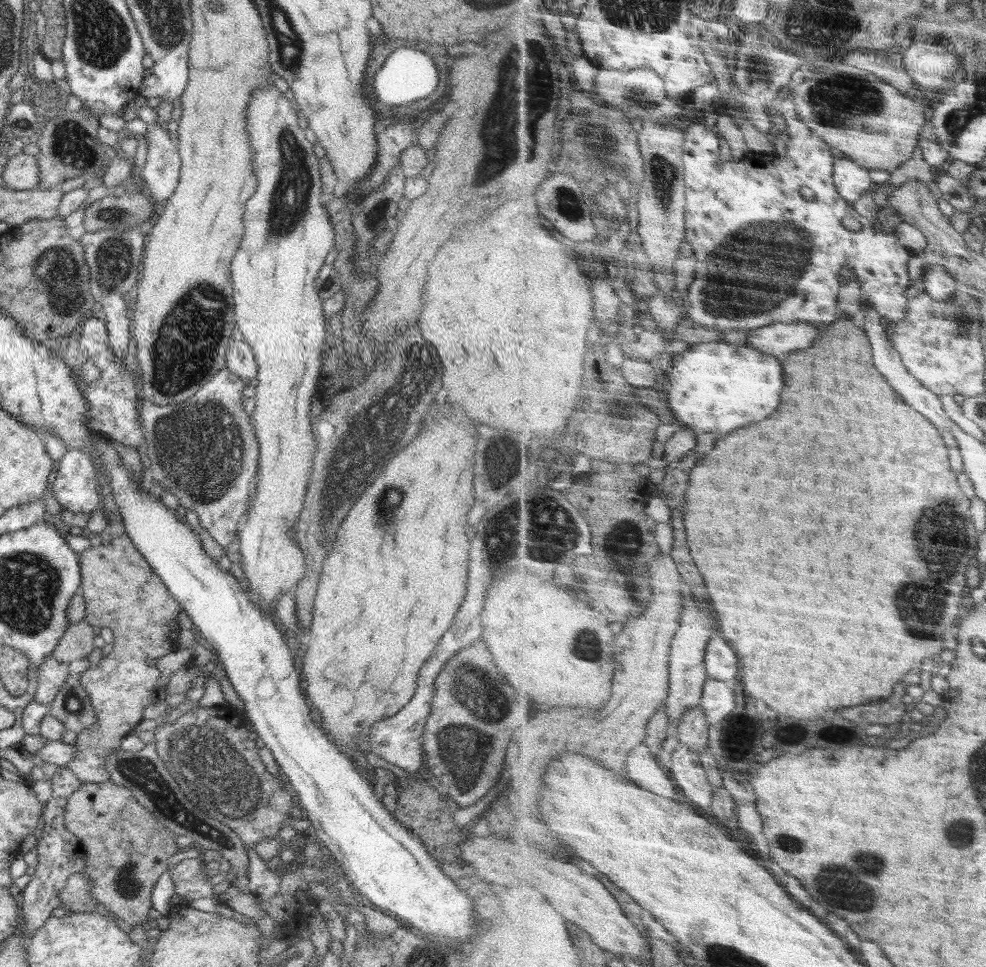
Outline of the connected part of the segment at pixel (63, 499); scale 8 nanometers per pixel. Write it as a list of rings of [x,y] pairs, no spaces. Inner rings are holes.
[[[67,449],[58,472],[52,475],[50,491],[63,509],[76,513],[101,510],[97,468],[84,449]]]

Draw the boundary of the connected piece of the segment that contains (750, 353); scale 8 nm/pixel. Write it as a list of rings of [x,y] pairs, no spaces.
[[[712,341],[709,343],[697,344],[682,354],[676,354],[676,356],[674,356],[674,368],[668,370],[668,374],[671,376],[671,385],[666,385],[665,396],[667,396],[668,404],[670,404],[674,416],[680,424],[682,424],[682,428],[696,429],[700,434],[704,432],[728,434],[728,432],[736,430],[738,426],[750,426],[750,424],[756,424],[756,422],[762,422],[762,420],[770,418],[770,416],[780,408],[780,404],[782,404],[782,392],[786,390],[786,370],[784,370],[782,360],[780,360],[776,354],[764,352],[752,347],[752,345],[738,346],[726,343],[726,341]]]

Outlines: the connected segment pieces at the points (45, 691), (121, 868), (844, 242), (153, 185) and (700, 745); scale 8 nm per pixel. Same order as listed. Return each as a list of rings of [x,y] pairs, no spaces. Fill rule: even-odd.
[[[48,655],[38,667],[38,686],[34,699],[46,706],[52,704],[52,699],[60,692],[60,687],[68,677],[68,663],[56,660]]]
[[[110,779],[98,784],[82,783],[76,792],[68,796],[64,806],[64,826],[80,839],[81,858],[86,863],[80,872],[86,873],[92,881],[92,897],[104,903],[114,913],[114,918],[120,917],[130,926],[146,922],[152,908],[152,890],[160,875],[169,868],[170,858],[180,850],[176,843],[178,835],[166,829],[152,812],[138,803],[128,787]]]
[[[788,94],[788,98],[784,100],[784,110],[783,118],[787,123],[787,131],[790,139],[788,148],[784,154],[780,156],[782,162],[776,162],[774,164],[766,164],[764,160],[754,158],[753,160],[744,158],[743,160],[727,161],[722,158],[722,148],[720,148],[720,134],[716,128],[711,127],[709,124],[690,124],[685,134],[684,142],[684,164],[685,164],[685,179],[686,179],[686,198],[687,198],[687,208],[688,216],[688,240],[694,244],[694,250],[696,250],[696,256],[698,256],[698,278],[696,282],[692,284],[692,288],[688,290],[688,294],[684,296],[682,302],[684,304],[684,310],[688,318],[694,319],[694,321],[708,327],[720,327],[721,329],[740,329],[740,330],[750,330],[750,329],[760,329],[771,324],[776,323],[795,323],[798,321],[808,321],[815,322],[817,324],[830,324],[836,322],[840,318],[841,312],[838,307],[838,288],[843,284],[842,278],[839,275],[842,273],[847,273],[848,267],[852,267],[853,271],[857,275],[858,281],[860,281],[860,286],[863,294],[870,295],[869,304],[872,307],[876,307],[876,310],[880,311],[889,321],[888,328],[892,327],[892,323],[905,322],[908,318],[908,303],[910,303],[910,298],[904,295],[904,292],[912,285],[910,283],[910,272],[908,272],[908,264],[910,264],[910,258],[912,258],[912,251],[904,246],[900,242],[900,238],[896,233],[886,233],[881,230],[874,228],[874,216],[861,216],[854,208],[854,204],[850,204],[842,194],[835,182],[835,172],[834,172],[834,162],[837,158],[834,156],[834,150],[832,150],[832,145],[828,144],[828,141],[815,132],[810,126],[804,123],[804,119],[796,110],[796,102],[794,99],[790,98],[792,94]],[[808,186],[815,191],[815,200],[808,200],[804,196],[800,195],[800,190]],[[846,218],[857,218],[861,224],[862,228],[859,231],[848,230],[844,226],[842,220]]]
[[[140,107],[137,110],[138,117],[146,123],[147,133],[146,139],[148,145],[148,153],[146,162],[141,169],[141,176],[144,179],[144,188],[148,192],[148,197],[154,201],[157,207],[162,208],[166,200],[173,194],[179,182],[179,172],[181,169],[181,158],[177,149],[177,143],[170,139],[167,133],[167,126],[159,124],[159,115],[156,107]]]
[[[702,706],[686,712],[680,724],[673,727],[673,731],[678,732],[681,744],[690,746],[694,753],[704,753],[710,744],[710,720]]]

